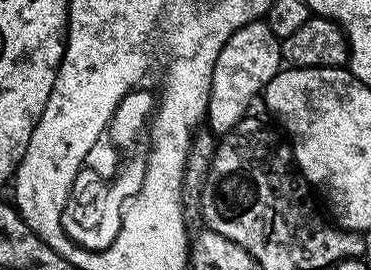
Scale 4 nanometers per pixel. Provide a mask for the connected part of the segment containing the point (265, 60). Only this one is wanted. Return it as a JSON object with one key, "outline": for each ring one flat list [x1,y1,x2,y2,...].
{"outline":[[256,20,247,22,221,48,217,60,213,64,211,77,211,91,207,105,206,125,212,134,222,136,242,120,248,117,250,108,262,95,263,89,273,80,273,76,281,69,281,55,279,52,280,39,269,32,266,21]]}

